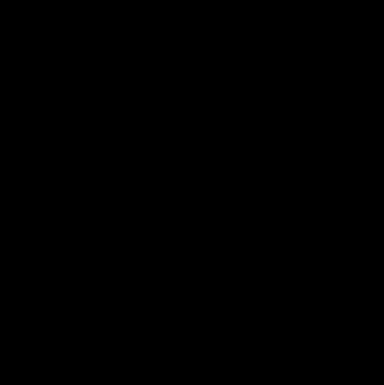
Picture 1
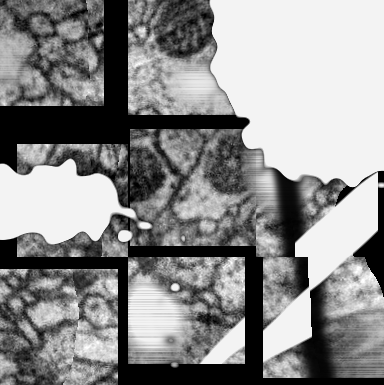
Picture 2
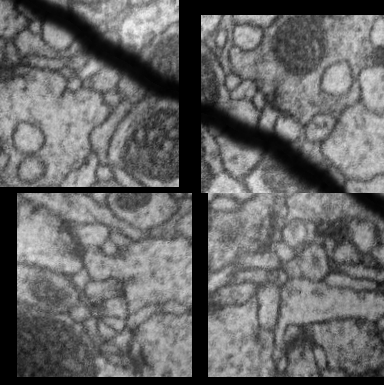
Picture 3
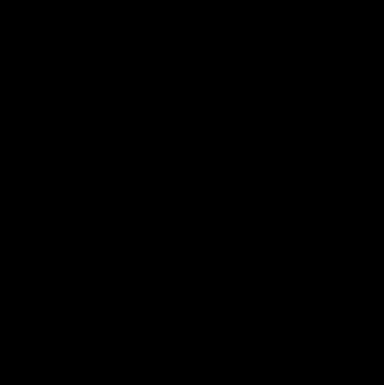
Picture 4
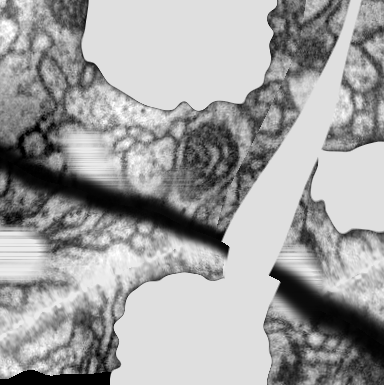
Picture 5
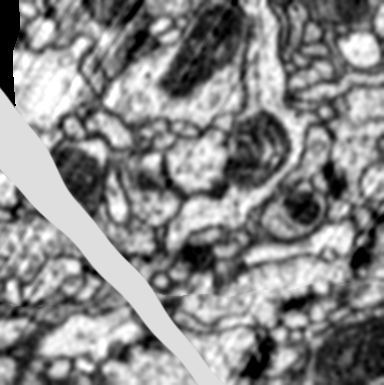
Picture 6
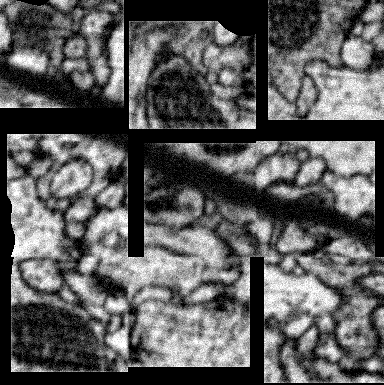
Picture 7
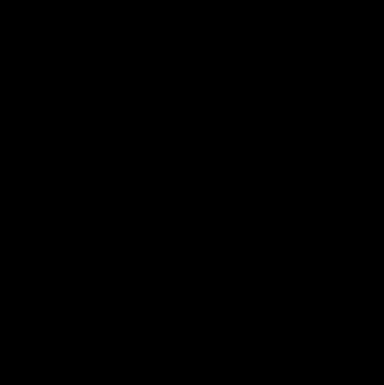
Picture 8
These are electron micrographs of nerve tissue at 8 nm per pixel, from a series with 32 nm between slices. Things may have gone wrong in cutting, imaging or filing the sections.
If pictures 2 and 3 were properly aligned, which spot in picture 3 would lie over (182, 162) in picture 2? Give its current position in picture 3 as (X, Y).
(237, 162)

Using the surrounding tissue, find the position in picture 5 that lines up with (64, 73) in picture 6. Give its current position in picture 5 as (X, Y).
(25, 80)

